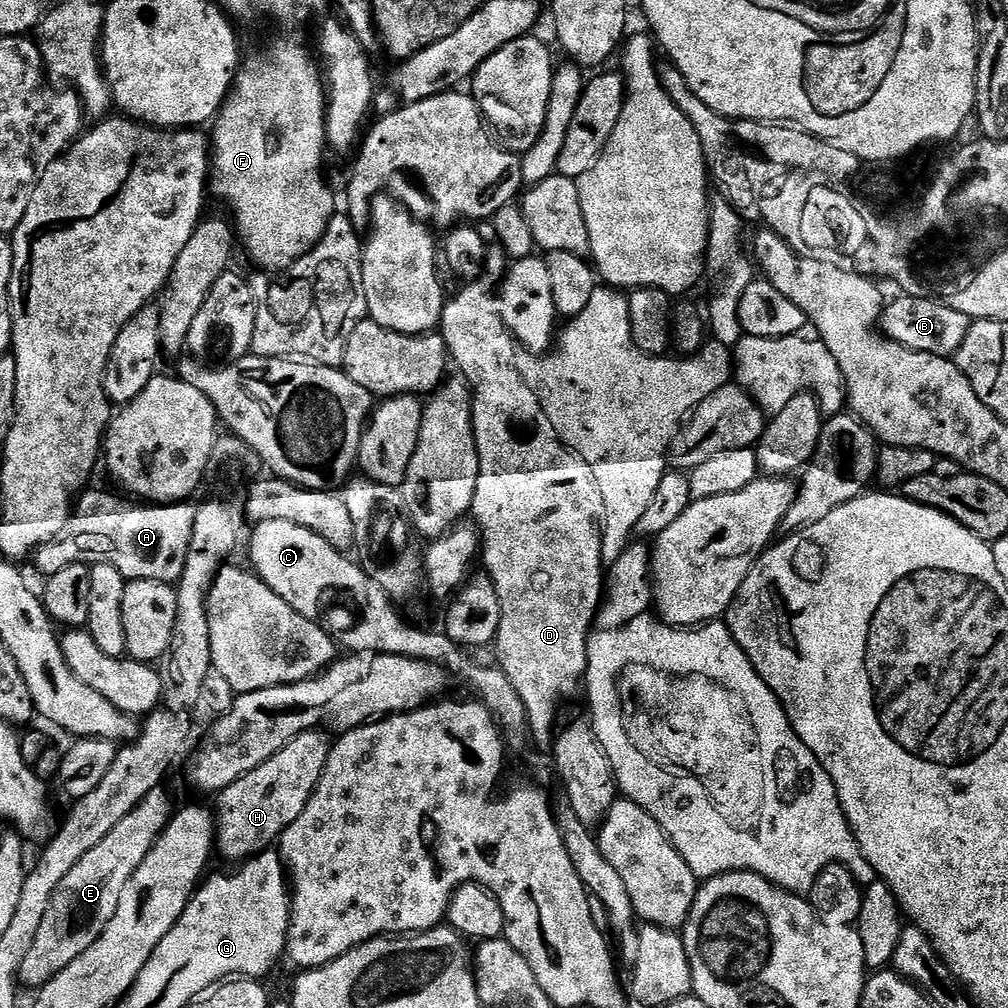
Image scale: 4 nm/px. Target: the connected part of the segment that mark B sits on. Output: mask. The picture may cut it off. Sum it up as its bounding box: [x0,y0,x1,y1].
[878,294,970,357]

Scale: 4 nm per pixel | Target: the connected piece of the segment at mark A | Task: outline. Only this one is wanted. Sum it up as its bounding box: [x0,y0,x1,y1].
[34,492,197,585]

